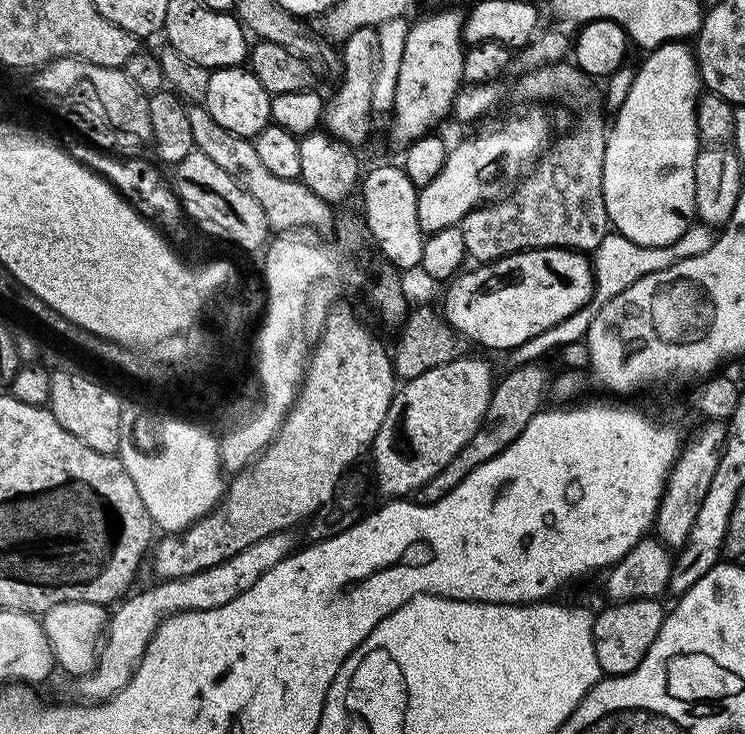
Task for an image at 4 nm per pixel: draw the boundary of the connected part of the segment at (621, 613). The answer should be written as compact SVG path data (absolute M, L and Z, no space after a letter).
M629 600L608 606L605 612L596 612L592 621L592 637L594 638L594 654L598 654L598 666L605 677L625 676L630 674L646 658L650 646L654 646L654 638L658 638L658 630L664 625L665 609L659 608L656 600Z

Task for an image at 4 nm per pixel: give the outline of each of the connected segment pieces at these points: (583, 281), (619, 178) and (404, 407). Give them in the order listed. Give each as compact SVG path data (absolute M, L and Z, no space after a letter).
M532 248L528 252L515 252L509 256L504 256L501 260L484 262L479 266L472 267L476 268L470 269L469 272L467 272L467 270L461 271L459 275L447 285L449 288L444 292L442 318L454 329L457 336L463 338L465 341L473 340L474 343L481 344L484 348L504 348L503 350L511 350L522 346L524 342L529 342L530 338L542 334L543 331L550 330L551 327L556 326L564 319L570 318L576 311L582 310L583 307L587 306L589 300L592 299L594 287L593 265L590 263L587 255L573 252L567 248Z
M668 41L660 44L656 49L649 51L649 56L637 67L634 83L626 94L626 101L623 102L618 112L615 113L614 126L607 133L606 157L603 159L603 198L606 203L606 212L609 223L613 229L642 247L666 247L692 226L692 219L695 217L696 207L694 206L694 162L697 161L697 154L701 147L701 140L697 130L697 106L702 95L702 81L700 79L699 61L696 59L695 51L685 41Z
M467 354L399 385L370 449L376 463L376 484L384 498L408 498L416 494L412 492L419 493L454 459L484 423L493 387L491 366Z

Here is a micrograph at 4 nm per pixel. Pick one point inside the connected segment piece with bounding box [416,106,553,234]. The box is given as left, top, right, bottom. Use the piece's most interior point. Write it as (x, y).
(482, 169)

